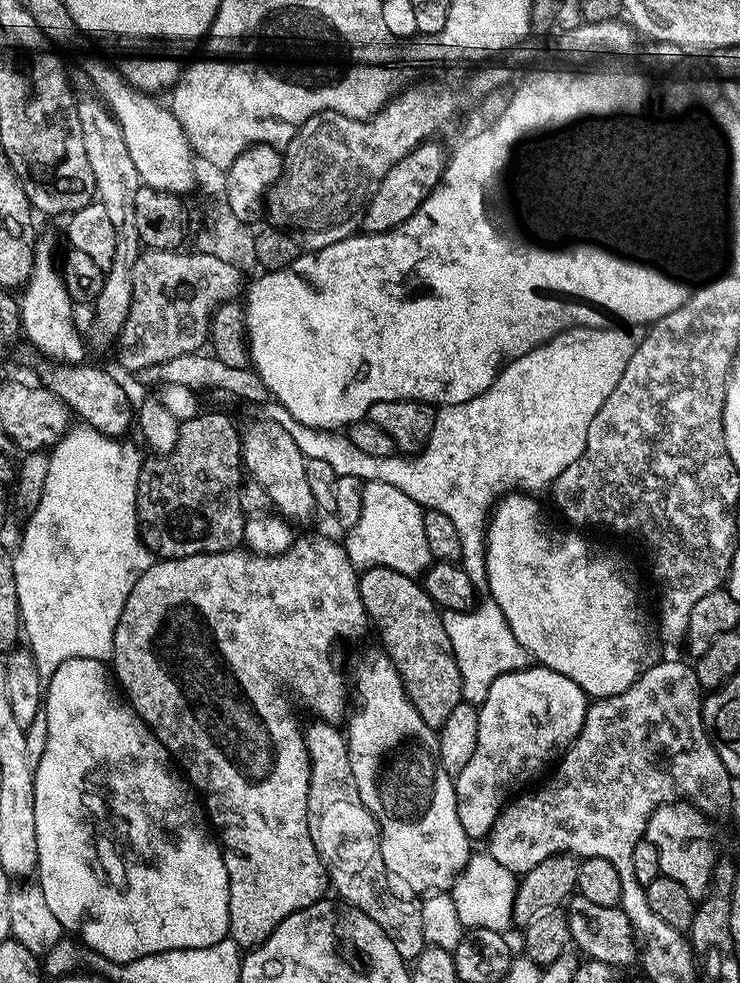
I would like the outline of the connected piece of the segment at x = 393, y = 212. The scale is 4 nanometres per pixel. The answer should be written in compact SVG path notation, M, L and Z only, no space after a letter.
M425 142L419 144L402 162L398 162L382 178L378 190L373 194L364 212L364 223L362 225L365 233L385 232L391 228L397 228L402 222L406 222L419 210L422 202L442 183L446 171L446 152L439 148L436 142Z

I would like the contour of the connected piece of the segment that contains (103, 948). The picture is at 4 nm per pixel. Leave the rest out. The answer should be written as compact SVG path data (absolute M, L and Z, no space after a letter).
M93 656L70 658L62 662L62 666L58 666L52 676L47 677L42 701L43 724L48 731L48 737L44 740L44 753L41 756L39 753L34 764L35 871L38 876L40 874L39 888L45 895L51 913L61 923L63 931L75 937L85 949L93 948L98 955L113 960L116 966L123 966L143 956L159 952L214 946L219 940L225 939L228 936L228 875L217 837L206 819L205 809L192 785L178 771L164 743L152 733L151 726L133 710L127 699L114 687L113 677L105 661L95 660Z

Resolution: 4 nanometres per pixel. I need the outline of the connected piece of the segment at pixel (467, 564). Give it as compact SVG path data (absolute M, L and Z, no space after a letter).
M620 326L570 328L566 332L559 332L554 339L547 340L545 344L540 344L534 350L530 350L530 354L511 361L496 377L496 381L478 398L470 398L470 402L461 404L450 404L437 411L434 430L422 451L413 459L417 460L412 464L412 473L409 474L408 484L405 483L403 489L406 494L410 494L410 498L414 498L414 502L420 504L421 508L425 510L437 508L442 514L446 514L446 518L450 518L450 522L454 522L454 527L458 529L458 538L462 538L462 566L468 576L476 576L476 580L480 580L480 535L486 532L488 517L496 501L513 490L536 490L532 488L540 488L543 484L544 487L551 485L552 481L558 478L558 474L566 470L566 466L573 464L587 450L590 424L594 422L598 410L602 410L602 406L618 386L630 358L636 352L637 337L632 337L628 332L631 331Z

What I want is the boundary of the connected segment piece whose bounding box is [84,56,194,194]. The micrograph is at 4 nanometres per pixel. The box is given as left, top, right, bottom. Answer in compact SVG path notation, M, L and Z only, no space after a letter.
M88 56L84 60L84 72L93 84L95 95L107 105L115 116L125 135L126 147L130 150L131 161L137 167L141 181L147 187L158 188L161 192L185 194L193 191L192 159L194 145L167 103L159 104L155 95L128 83L119 67L107 64L96 56Z

